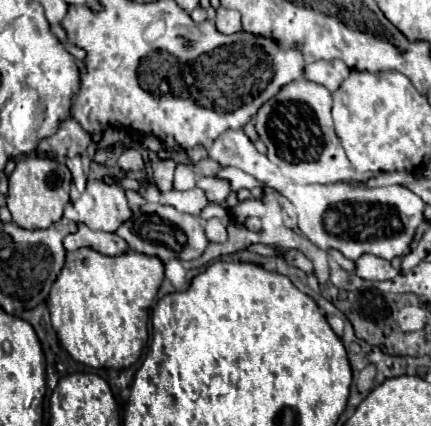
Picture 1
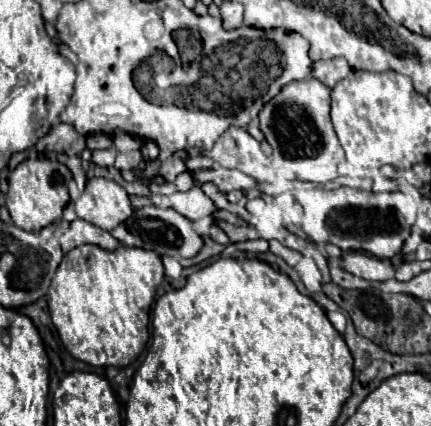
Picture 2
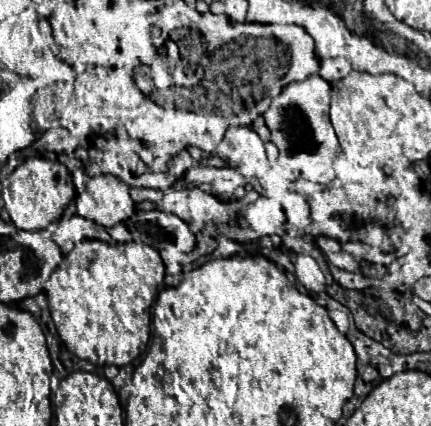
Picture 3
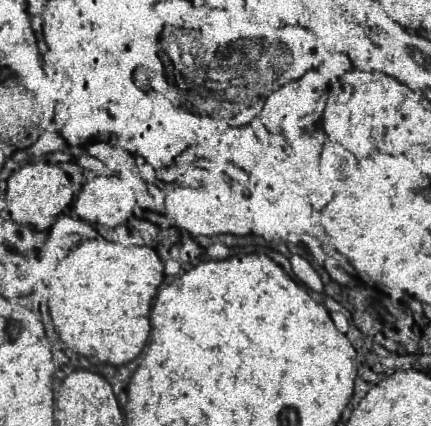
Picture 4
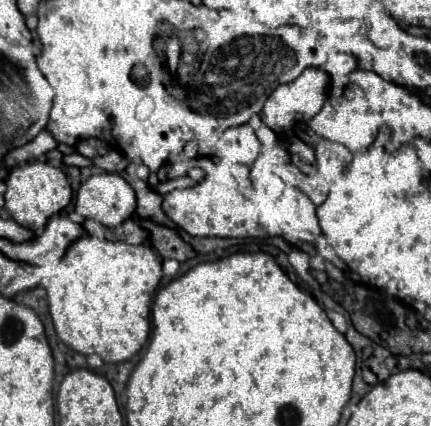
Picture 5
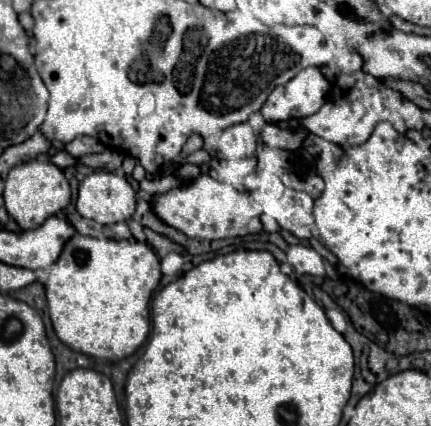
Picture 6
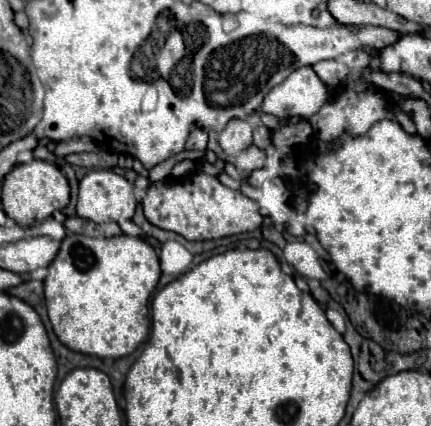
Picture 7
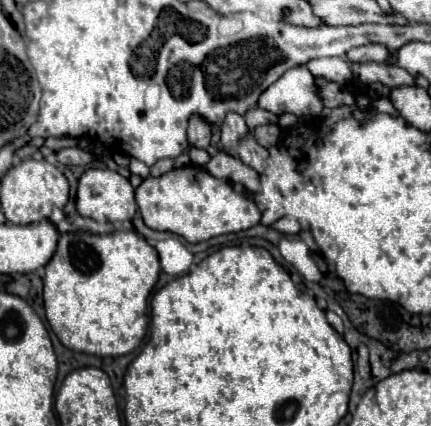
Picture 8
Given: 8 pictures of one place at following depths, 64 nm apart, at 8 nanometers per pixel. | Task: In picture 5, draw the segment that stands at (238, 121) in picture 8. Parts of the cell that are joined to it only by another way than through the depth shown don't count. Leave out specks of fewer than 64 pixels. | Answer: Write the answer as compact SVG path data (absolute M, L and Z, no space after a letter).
M240 124L236 128L228 128L218 140L216 148L224 158L240 164L252 164L262 150L262 144L258 142L250 124Z

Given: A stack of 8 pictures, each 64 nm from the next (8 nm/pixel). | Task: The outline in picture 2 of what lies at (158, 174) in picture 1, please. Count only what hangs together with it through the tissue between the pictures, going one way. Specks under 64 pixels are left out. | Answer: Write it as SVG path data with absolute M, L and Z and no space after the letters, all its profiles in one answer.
M168 158L168 160L162 162L162 172L160 174L166 178L166 182L172 182L178 174L182 174L186 170L188 168L186 168L186 164L184 164L182 158Z

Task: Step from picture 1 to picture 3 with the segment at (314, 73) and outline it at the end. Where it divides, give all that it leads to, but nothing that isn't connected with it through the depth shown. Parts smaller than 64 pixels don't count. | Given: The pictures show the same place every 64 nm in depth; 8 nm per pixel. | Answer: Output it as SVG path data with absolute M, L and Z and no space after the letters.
M328 58L328 60L322 60L320 62L320 70L318 70L318 76L326 82L336 82L340 80L342 76L346 76L350 72L350 64L346 58Z

